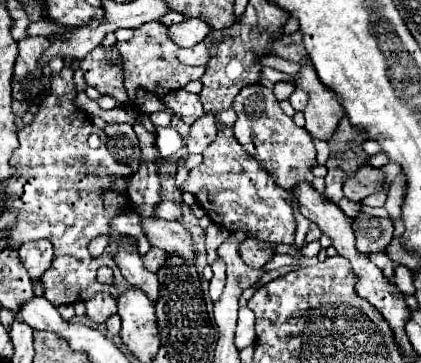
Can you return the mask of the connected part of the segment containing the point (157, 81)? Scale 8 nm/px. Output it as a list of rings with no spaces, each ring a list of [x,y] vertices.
[[[155,20],[135,28],[135,34],[127,42],[115,42],[113,46],[97,46],[87,54],[87,62],[81,62],[79,68],[85,74],[85,82],[91,88],[97,88],[101,96],[109,96],[117,106],[129,106],[137,98],[137,90],[157,96],[159,100],[171,90],[183,88],[191,80],[199,80],[205,72],[205,66],[185,66],[179,62],[179,46],[171,42],[165,34],[165,26]]]

